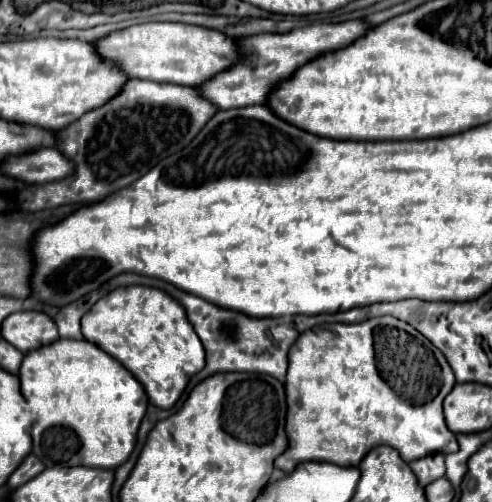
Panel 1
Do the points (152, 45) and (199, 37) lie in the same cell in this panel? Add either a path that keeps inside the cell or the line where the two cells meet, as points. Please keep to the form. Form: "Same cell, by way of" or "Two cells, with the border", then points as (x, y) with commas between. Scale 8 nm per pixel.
Same cell, by way of (175, 35)

